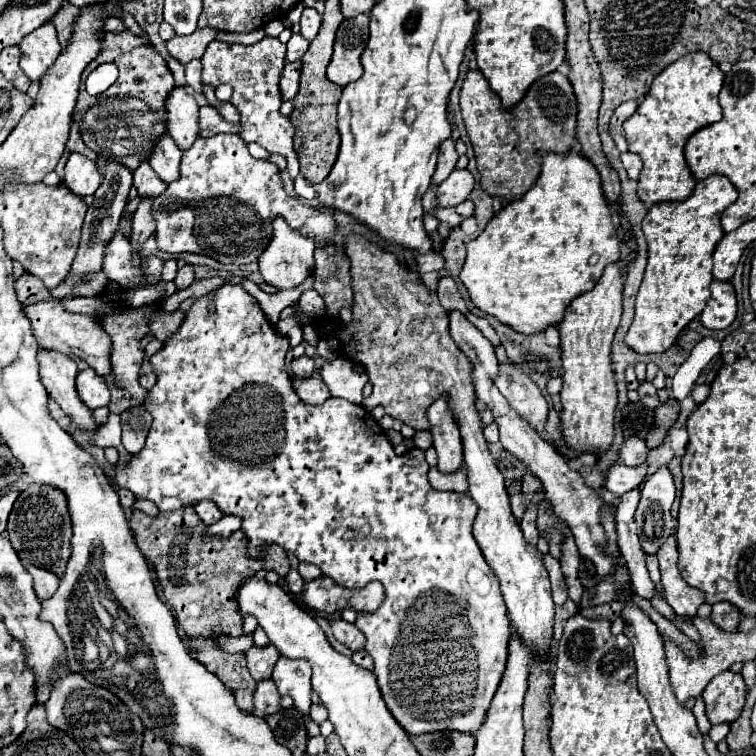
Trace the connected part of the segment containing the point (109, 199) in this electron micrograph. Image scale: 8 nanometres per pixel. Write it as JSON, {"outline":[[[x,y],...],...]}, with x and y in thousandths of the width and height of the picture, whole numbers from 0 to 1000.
{"outline":[[[149,213],[142,216],[142,221],[136,226],[136,239],[134,239],[131,250],[126,253],[123,271],[115,276],[115,284],[112,284],[104,329],[102,329],[99,345],[97,345],[94,358],[91,358],[94,366],[112,369],[112,366],[126,364],[126,361],[134,358],[136,340],[139,340],[139,329],[142,329],[144,319],[149,316],[149,311],[157,303],[157,290],[160,290],[160,282],[165,279],[165,269],[168,269],[168,258],[171,258],[173,239],[176,239],[176,229],[171,224],[165,224],[163,218],[149,218]]]}

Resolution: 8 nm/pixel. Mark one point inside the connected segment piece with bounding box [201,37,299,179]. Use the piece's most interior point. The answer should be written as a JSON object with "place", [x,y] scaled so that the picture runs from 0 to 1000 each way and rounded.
{"place":[335,94]}

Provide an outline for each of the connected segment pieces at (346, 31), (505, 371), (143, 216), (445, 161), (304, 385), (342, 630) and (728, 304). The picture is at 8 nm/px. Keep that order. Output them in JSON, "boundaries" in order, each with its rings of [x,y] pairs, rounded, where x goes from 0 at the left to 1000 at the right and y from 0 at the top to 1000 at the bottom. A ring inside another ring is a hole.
{"boundaries":[[[[472,20],[467,25],[456,25],[448,38],[446,38],[446,46],[443,46],[443,65],[440,65],[440,75],[438,75],[438,83],[433,89],[433,104],[443,112],[451,112],[456,115],[459,110],[464,107],[472,107],[480,97],[480,89],[478,89],[478,70],[485,60],[485,52],[488,52],[488,20]]],[[[681,483],[660,485],[655,509],[673,538],[681,541],[710,573],[718,573],[724,560],[724,530],[713,512]]],[[[187,266],[184,269],[181,279],[176,282],[176,292],[173,295],[176,295],[176,308],[173,308],[171,321],[173,321],[176,332],[184,335],[187,324],[202,311],[202,303],[205,303],[202,287],[200,287],[200,266]]],[[[599,184],[586,187],[583,194],[581,194],[578,224],[575,224],[575,229],[573,229],[573,242],[575,242],[575,245],[581,245],[581,242],[591,234],[591,229],[602,224],[604,210],[607,210],[607,205],[604,205],[604,200],[602,200],[602,187],[599,187]]],[[[411,499],[411,501],[403,501],[403,504],[393,504],[390,517],[393,517],[396,528],[398,528],[401,533],[409,533],[409,536],[430,533],[430,530],[438,525],[430,504],[414,501],[414,499]]],[[[440,819],[438,821],[438,832],[440,832],[440,840],[451,851],[456,851],[464,861],[480,858],[480,840],[478,840],[478,835],[467,824],[459,824],[454,819]]],[[[943,372],[940,393],[927,414],[927,427],[935,435],[962,435],[975,417],[975,396],[964,372]]]]}

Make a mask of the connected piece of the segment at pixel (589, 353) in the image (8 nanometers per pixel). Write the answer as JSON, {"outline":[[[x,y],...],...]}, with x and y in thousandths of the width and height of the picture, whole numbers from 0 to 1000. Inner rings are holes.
{"outline":[[[821,345],[800,353],[787,380],[761,393],[737,430],[742,443],[742,480],[745,480],[745,515],[742,515],[742,570],[753,591],[763,597],[800,597],[811,583],[811,546],[816,536],[816,512],[808,485],[808,454],[813,435],[821,425],[824,396],[824,356]]]}

